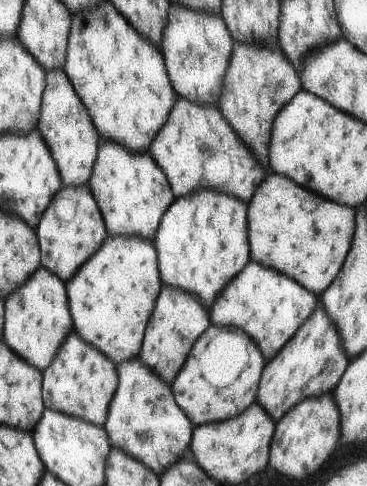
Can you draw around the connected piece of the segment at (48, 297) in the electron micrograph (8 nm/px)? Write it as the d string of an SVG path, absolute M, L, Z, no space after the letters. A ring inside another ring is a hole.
M41 264L40 268L28 278L28 282L24 282L24 286L20 286L15 293L8 294L6 309L4 342L7 342L16 354L31 362L32 366L43 371L56 358L56 352L60 350L68 334L73 331L66 283Z

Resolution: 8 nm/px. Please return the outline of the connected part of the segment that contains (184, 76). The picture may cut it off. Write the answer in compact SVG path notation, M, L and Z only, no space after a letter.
M171 2L160 47L166 72L177 95L196 104L218 106L224 75L234 50L233 38L221 15L190 10Z

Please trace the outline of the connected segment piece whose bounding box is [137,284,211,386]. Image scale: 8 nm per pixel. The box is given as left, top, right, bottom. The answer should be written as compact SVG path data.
M164 284L159 294L137 357L140 358L140 362L144 362L144 366L150 366L168 386L171 386L178 371L186 362L194 342L211 325L211 320L209 308L206 308L194 294Z

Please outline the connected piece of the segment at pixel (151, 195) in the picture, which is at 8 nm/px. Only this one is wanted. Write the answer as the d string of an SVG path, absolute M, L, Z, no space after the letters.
M100 137L98 156L88 182L110 236L136 232L140 238L154 240L162 216L172 204L174 196L166 174L160 170L150 151L132 154L124 146L116 146L116 142L108 142L106 138Z

